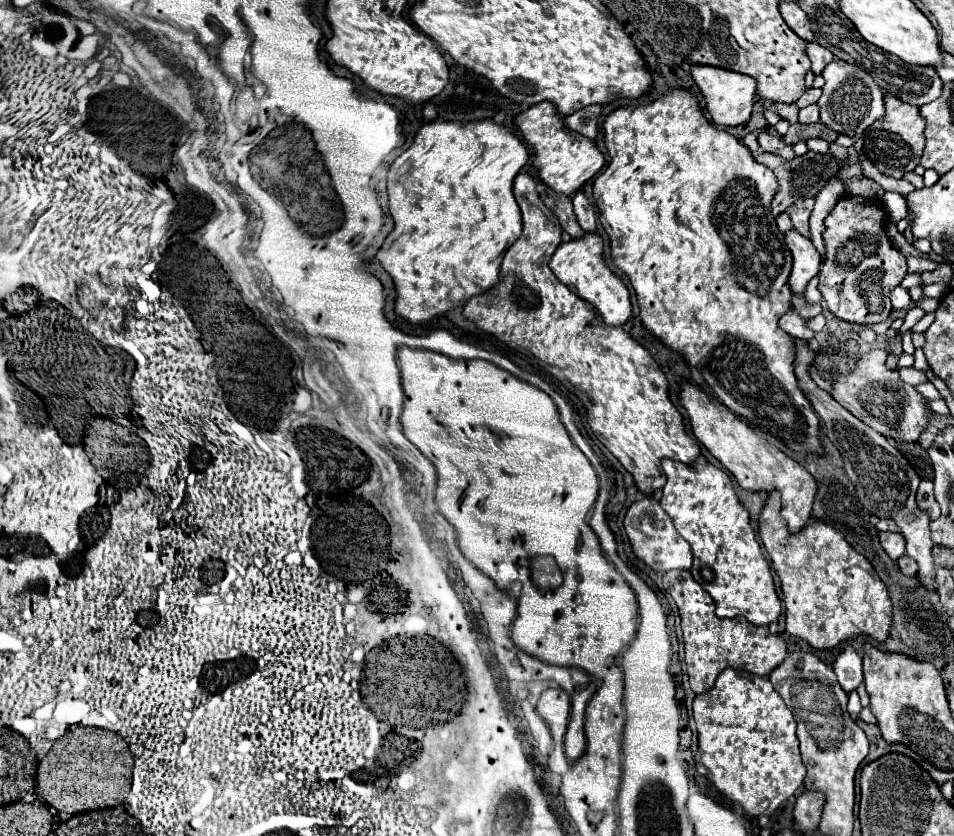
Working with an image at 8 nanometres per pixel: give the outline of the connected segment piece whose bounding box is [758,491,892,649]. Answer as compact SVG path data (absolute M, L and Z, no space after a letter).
M770 491L768 499L762 507L760 519L758 519L760 539L768 551L768 557L772 561L772 569L776 571L780 583L782 583L782 599L784 599L784 613L786 613L786 631L794 637L804 639L814 649L832 649L840 645L842 641L848 641L860 633L870 635L876 641L884 641L890 631L892 621L892 607L888 591L878 579L876 571L872 571L872 563L864 559L854 547L836 531L834 527L828 527L826 523L820 523L818 519L810 519L806 527L802 527L796 533L790 533L784 519L780 517L780 493Z

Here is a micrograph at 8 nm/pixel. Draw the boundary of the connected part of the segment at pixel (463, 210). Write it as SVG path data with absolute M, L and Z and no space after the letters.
M484 119L484 121L470 121L470 123L460 123L460 121L432 121L426 123L418 133L416 139L412 143L410 149L406 149L390 167L388 171L388 207L390 213L394 217L394 231L386 237L384 245L378 249L376 259L382 263L382 267L388 271L388 275L394 281L394 289L396 289L396 315L400 315L402 319L410 321L413 325L422 325L430 321L436 315L444 315L446 311L466 303L470 297L488 291L490 287L494 287L498 283L498 271L500 271L500 263L504 259L504 251L518 239L518 235L522 233L522 215L520 215L520 207L512 195L512 179L518 175L518 171L524 167L524 163L528 161L528 151L522 145L522 141L518 139L518 135L502 125L496 125L492 119Z

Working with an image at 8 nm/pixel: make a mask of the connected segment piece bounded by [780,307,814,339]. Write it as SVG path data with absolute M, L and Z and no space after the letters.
M790 307L790 311L780 319L780 327L784 331L788 331L788 335L792 335L792 337L800 337L800 339L812 339L814 337L812 330L806 329L804 319L794 311L794 307Z

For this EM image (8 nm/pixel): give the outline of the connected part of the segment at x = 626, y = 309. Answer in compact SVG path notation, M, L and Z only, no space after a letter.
M586 233L580 239L562 241L550 259L550 269L570 291L574 291L580 299L592 303L606 325L624 325L632 313L630 293L624 281L606 267L602 259L602 247L604 243L598 233Z

